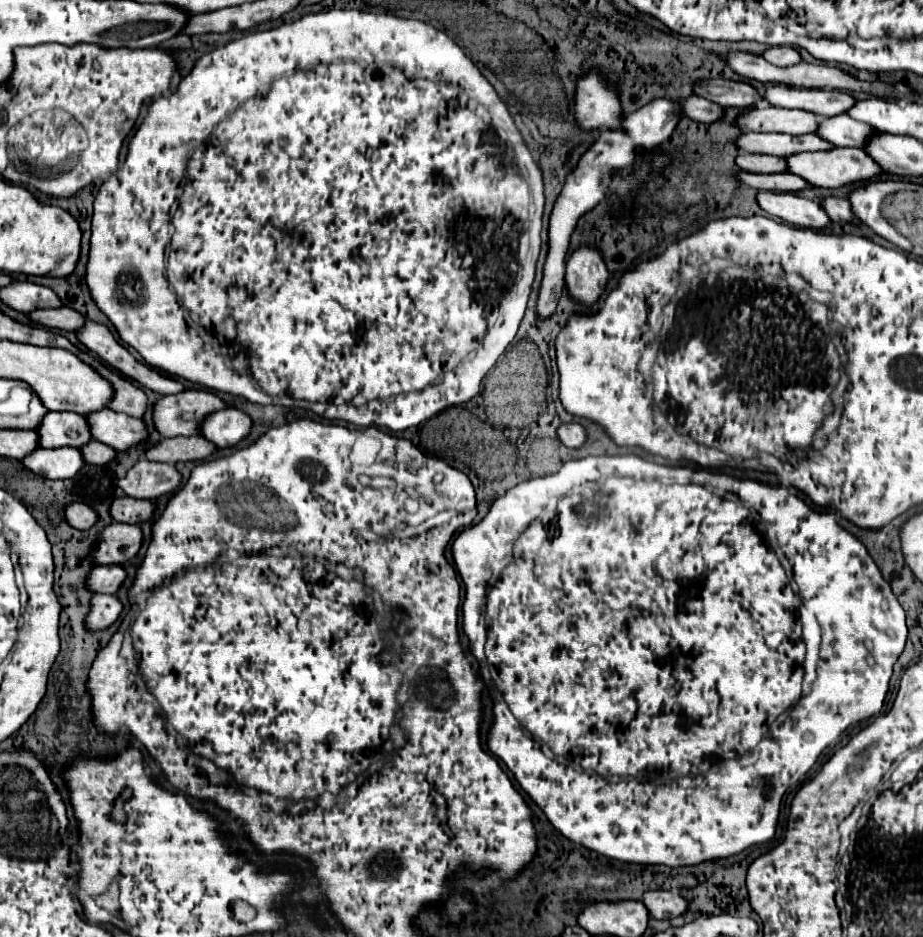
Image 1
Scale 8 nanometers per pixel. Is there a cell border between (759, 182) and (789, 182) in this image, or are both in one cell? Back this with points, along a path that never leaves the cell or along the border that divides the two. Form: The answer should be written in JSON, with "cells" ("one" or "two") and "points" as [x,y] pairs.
{"cells":"one","points":[[779,180]]}

